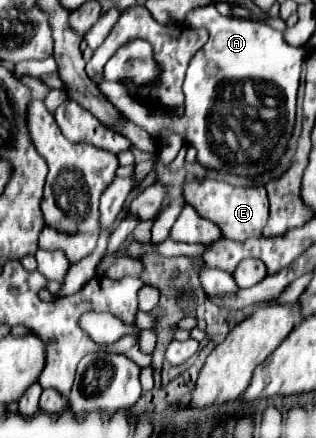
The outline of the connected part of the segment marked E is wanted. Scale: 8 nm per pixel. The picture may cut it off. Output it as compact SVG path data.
M203 179L199 183L185 183L183 187L185 203L193 205L199 215L215 221L225 239L233 241L247 241L251 237L259 237L263 231L263 225L267 225L269 217L269 201L265 187L253 187L253 189L239 189L225 181L215 179Z

